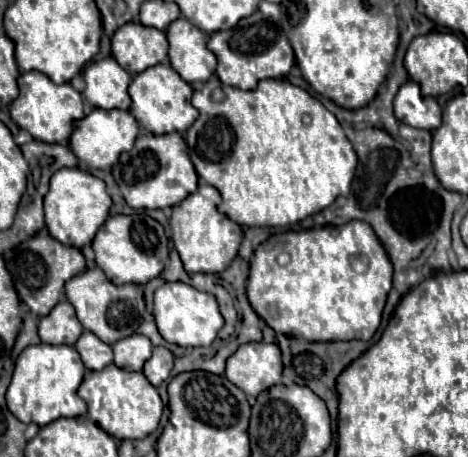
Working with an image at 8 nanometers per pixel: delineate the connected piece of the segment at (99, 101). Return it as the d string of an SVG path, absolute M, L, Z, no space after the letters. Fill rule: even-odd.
M114 57L94 61L84 69L84 95L94 107L128 109L132 103L128 95L130 79L130 73Z

